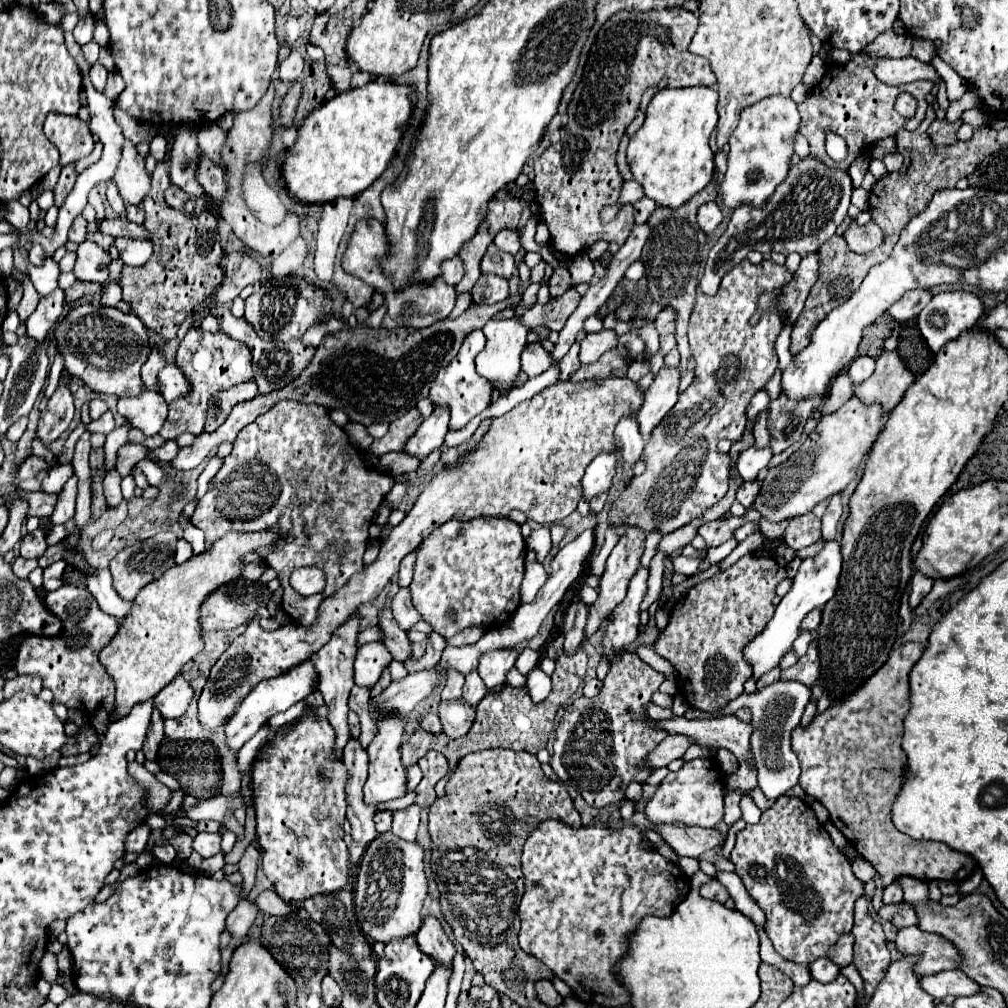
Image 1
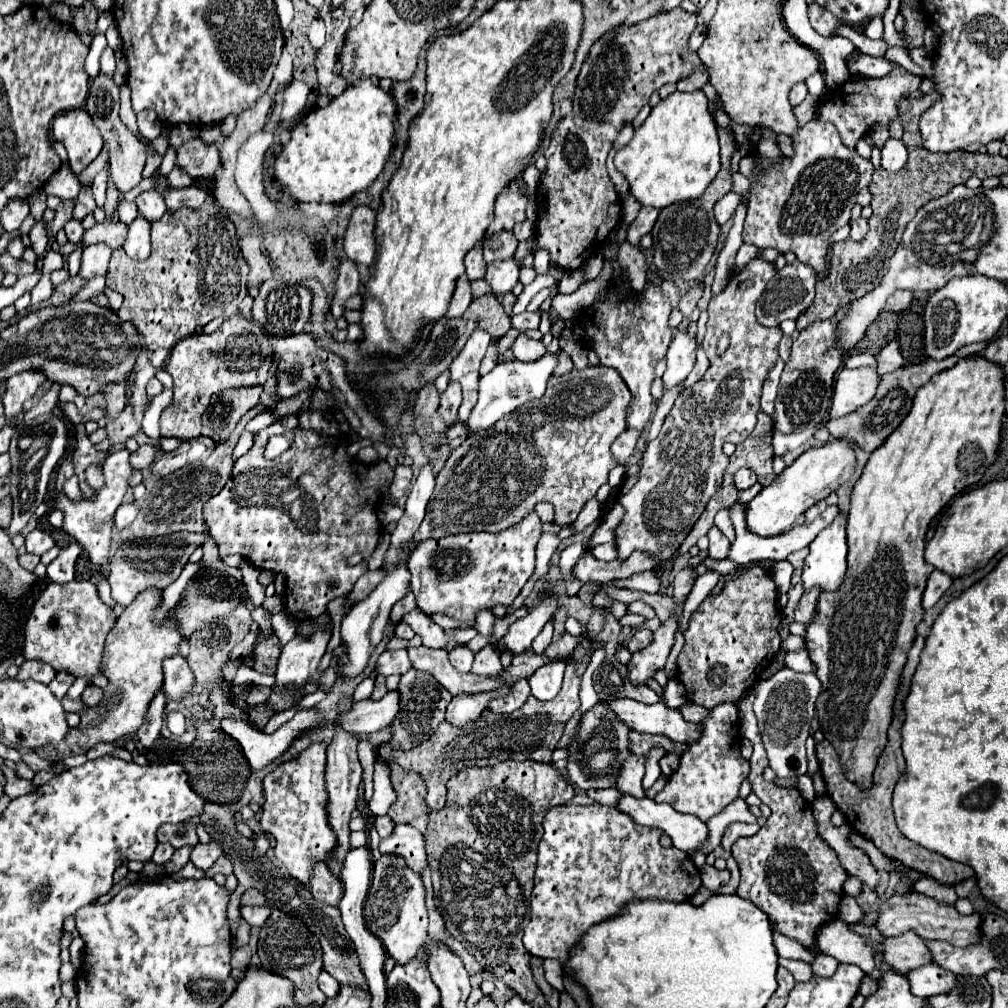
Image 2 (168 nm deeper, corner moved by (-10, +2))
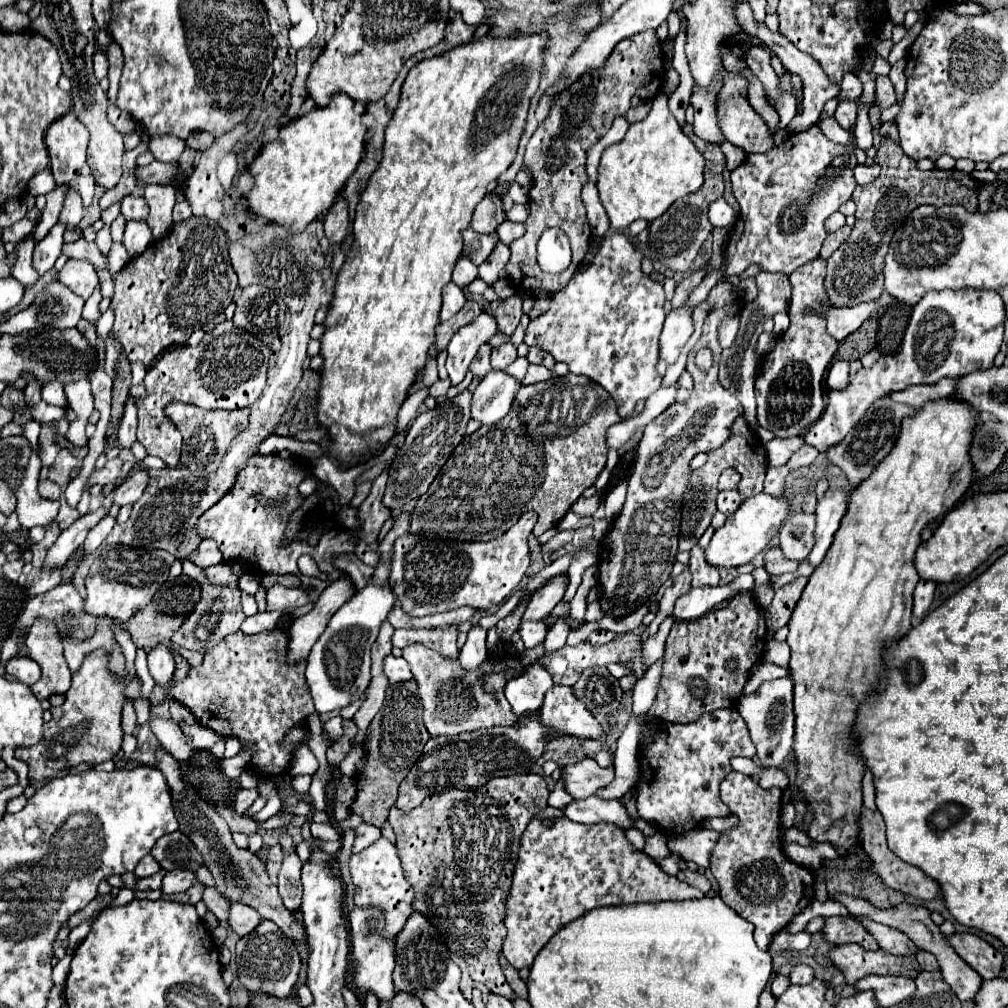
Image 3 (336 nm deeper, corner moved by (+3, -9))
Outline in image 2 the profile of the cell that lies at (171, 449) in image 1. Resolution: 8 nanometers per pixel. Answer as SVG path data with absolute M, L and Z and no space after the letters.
M142 444L132 456L130 456L130 464L134 464L134 468L150 468L150 464L154 464L154 460L158 458L160 448L154 444Z

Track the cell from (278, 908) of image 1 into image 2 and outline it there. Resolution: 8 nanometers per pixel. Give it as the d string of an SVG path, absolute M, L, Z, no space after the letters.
M250 888L250 890L244 892L240 904L242 904L242 906L248 906L248 904L250 904L250 906L266 906L266 896L262 896L260 890Z

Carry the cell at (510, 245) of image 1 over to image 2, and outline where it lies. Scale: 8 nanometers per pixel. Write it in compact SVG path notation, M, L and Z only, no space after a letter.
M524 220L524 222L520 222L520 224L516 224L514 226L514 236L516 236L516 240L528 240L528 238L532 238L532 234L534 234L534 230L532 230L532 222L530 220Z

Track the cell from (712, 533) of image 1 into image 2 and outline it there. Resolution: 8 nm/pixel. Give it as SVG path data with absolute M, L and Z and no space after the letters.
M712 526L710 532L708 532L708 540L710 540L710 548L708 548L708 554L712 558L726 558L728 554L728 546L730 546L730 540L720 532L718 526Z

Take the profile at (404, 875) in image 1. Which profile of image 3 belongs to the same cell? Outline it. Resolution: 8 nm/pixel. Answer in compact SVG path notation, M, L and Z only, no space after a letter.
M367 907L367 909L353 909L349 915L351 921L351 963L349 963L349 983L359 999L359 1005L365 1005L367 993L373 993L379 1003L389 1001L395 995L393 989L393 969L395 969L395 957L393 957L393 939L381 939L381 929L385 927L385 919L379 909Z

